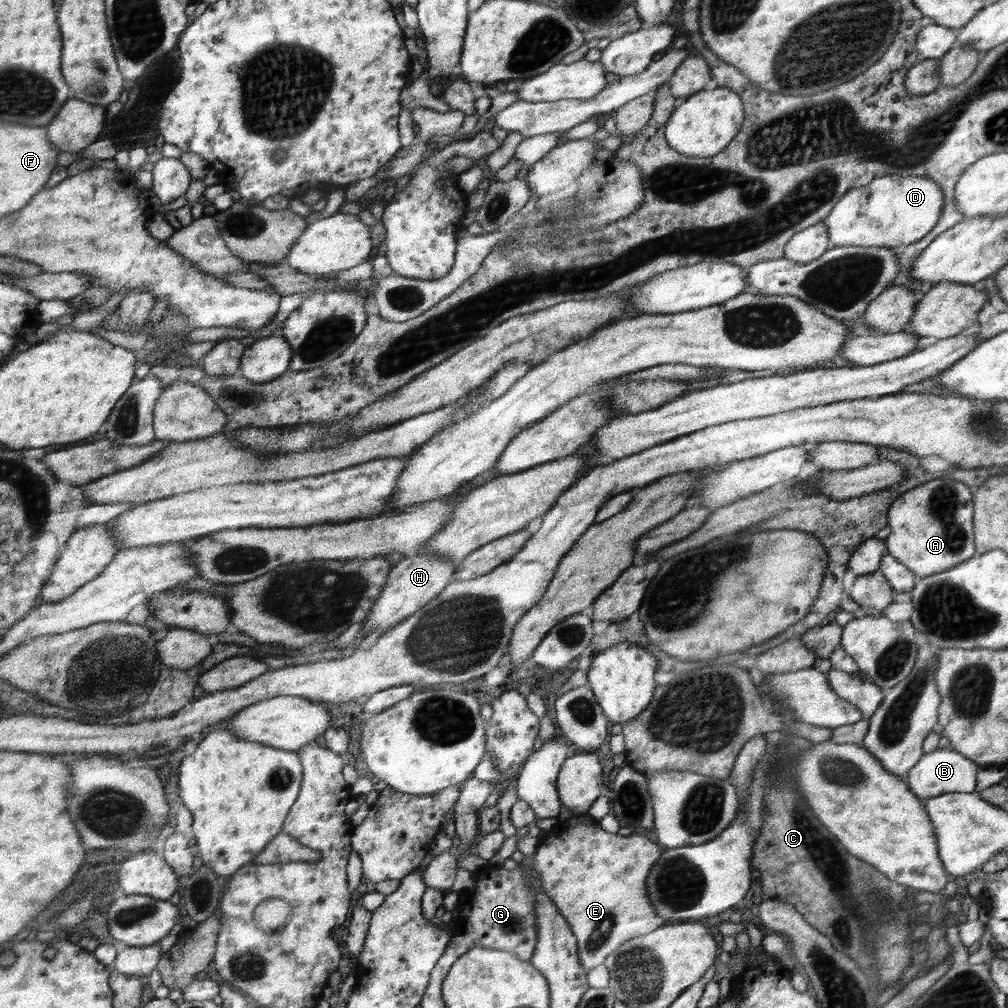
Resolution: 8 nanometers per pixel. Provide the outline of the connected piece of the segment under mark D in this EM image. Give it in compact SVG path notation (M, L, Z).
M886 175L873 178L859 189L852 189L846 193L836 204L831 213L823 220L830 236L830 248L843 246L877 246L896 248L908 246L924 238L939 221L944 208L944 193L936 181L926 177Z

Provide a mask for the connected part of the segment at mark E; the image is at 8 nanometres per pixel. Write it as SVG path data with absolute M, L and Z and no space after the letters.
M588 814L558 821L539 842L533 855L535 872L539 874L546 894L574 931L579 958L588 972L604 964L606 957L624 942L652 933L666 924L666 920L656 914L651 899L647 897L647 878L659 857L660 848L648 840L648 834L610 833Z

